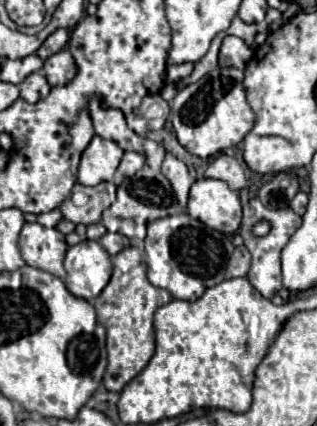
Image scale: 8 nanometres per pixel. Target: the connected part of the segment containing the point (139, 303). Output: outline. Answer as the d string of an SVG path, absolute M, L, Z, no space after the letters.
M130 246L118 252L112 258L114 272L102 294L96 298L98 322L106 328L106 348L108 348L108 366L104 372L104 386L110 392L120 392L136 374L144 370L148 360L154 354L154 312L172 300L168 290L154 288L146 278L144 256L138 248Z

